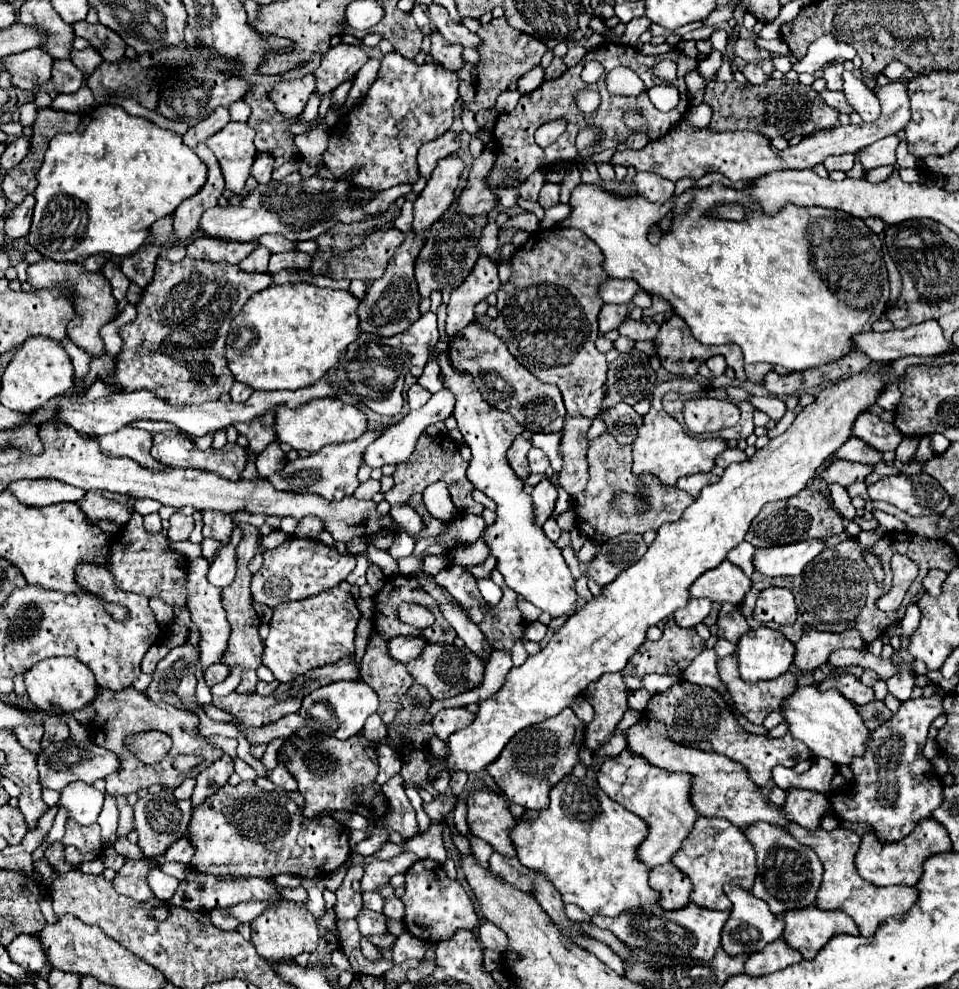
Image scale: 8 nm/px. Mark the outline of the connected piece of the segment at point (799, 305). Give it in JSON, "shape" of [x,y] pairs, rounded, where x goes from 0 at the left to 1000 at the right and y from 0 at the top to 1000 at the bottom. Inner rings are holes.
{"shape":[[[606,185],[604,189],[597,191],[595,201],[595,215],[583,223],[583,230],[602,230],[606,232],[616,244],[623,246],[623,250],[629,256],[629,272],[633,274],[633,278],[637,282],[662,282],[664,288],[675,294],[677,298],[687,298],[689,302],[693,302],[700,312],[718,329],[721,339],[735,347],[735,349],[756,349],[756,347],[766,347],[775,353],[777,359],[777,367],[789,367],[789,365],[800,365],[804,369],[814,369],[823,375],[839,375],[846,371],[854,371],[860,369],[864,365],[871,365],[879,359],[883,359],[887,353],[887,341],[896,335],[902,335],[908,331],[910,325],[914,325],[921,314],[925,312],[927,306],[927,284],[925,284],[925,272],[923,272],[923,264],[921,264],[921,254],[919,254],[919,240],[912,238],[898,221],[892,221],[889,217],[883,217],[879,213],[871,213],[871,211],[858,211],[858,209],[829,209],[827,205],[823,205],[812,217],[796,217],[796,211],[791,207],[787,207],[787,201],[783,201],[777,193],[769,193],[762,189],[756,189],[752,185],[743,185],[739,189],[723,189],[716,191],[714,195],[710,195],[708,199],[702,197],[700,201],[696,201],[696,205],[687,207],[687,205],[679,205],[675,201],[670,201],[670,197],[660,197],[660,199],[648,199],[641,197],[625,187],[610,187]],[[754,205],[771,205],[777,211],[777,221],[775,223],[758,223],[758,221],[748,221],[743,217],[739,217],[741,209],[754,207]],[[696,209],[721,209],[716,215],[702,215],[702,225],[698,236],[689,234],[689,242],[687,246],[679,246],[675,240],[679,236],[681,230],[687,230],[689,221],[696,217]]]}

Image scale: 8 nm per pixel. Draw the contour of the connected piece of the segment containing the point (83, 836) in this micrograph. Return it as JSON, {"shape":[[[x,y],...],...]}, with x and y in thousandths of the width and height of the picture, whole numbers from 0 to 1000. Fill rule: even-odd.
{"shape":[[[70,828],[70,842],[64,848],[66,854],[76,854],[82,858],[82,862],[93,862],[93,860],[103,860],[107,856],[105,852],[105,838],[101,832],[97,834],[82,834],[76,828]]]}

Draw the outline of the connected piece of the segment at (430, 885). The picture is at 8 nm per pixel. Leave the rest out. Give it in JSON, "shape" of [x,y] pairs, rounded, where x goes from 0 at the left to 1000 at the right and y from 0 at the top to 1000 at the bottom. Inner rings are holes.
{"shape":[[[443,869],[435,871],[422,885],[422,905],[418,907],[422,915],[420,933],[424,941],[439,951],[460,951],[468,949],[477,939],[495,939],[497,923],[493,919],[491,909],[479,891],[470,891],[466,883],[456,877],[456,871]]]}

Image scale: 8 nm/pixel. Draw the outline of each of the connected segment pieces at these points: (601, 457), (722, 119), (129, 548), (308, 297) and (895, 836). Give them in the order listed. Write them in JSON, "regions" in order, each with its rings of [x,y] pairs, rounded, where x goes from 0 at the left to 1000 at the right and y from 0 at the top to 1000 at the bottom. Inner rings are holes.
{"regions":[[[[635,438],[616,446],[612,468],[614,488],[604,501],[597,501],[597,513],[602,515],[604,537],[623,549],[631,549],[654,537],[673,539],[675,535],[685,535],[691,529],[706,527],[714,517],[714,509],[723,509],[721,501],[706,492],[687,488],[683,480],[660,480],[658,452],[645,450]]],[[[806,80],[798,86],[771,86],[769,82],[739,82],[735,88],[733,104],[743,110],[739,130],[743,132],[764,132],[781,130],[806,141],[810,137],[825,141],[829,137],[846,137],[856,130],[871,128],[875,122],[875,112],[864,108],[846,88],[823,80]]],[[[141,519],[128,537],[116,547],[114,575],[120,581],[122,592],[128,598],[137,598],[151,604],[168,604],[174,612],[191,612],[195,608],[193,598],[193,563],[185,557],[174,555],[174,543],[164,539],[157,541],[149,535],[149,523]]],[[[297,286],[283,288],[278,294],[266,296],[253,308],[251,316],[243,323],[237,341],[237,369],[245,379],[245,385],[260,389],[264,395],[293,395],[293,393],[314,393],[333,385],[358,359],[360,351],[368,347],[374,339],[372,308],[364,294],[335,292],[326,286]]],[[[975,701],[971,705],[958,705],[958,707],[948,707],[946,711],[942,711],[937,715],[937,719],[931,723],[929,729],[917,733],[910,741],[908,741],[908,751],[902,759],[900,765],[892,765],[889,771],[885,774],[889,784],[892,784],[892,792],[883,792],[879,798],[869,800],[867,802],[867,812],[869,812],[869,820],[875,828],[879,830],[887,830],[887,832],[906,832],[908,840],[914,842],[914,846],[919,850],[940,850],[946,842],[950,842],[950,838],[954,838],[954,834],[965,828],[971,826],[971,820],[975,816],[979,816],[979,810],[983,810],[983,792],[979,788],[979,784],[975,782],[973,774],[962,765],[960,757],[965,753],[969,735],[973,731],[975,725],[983,723],[983,703]]]]}

